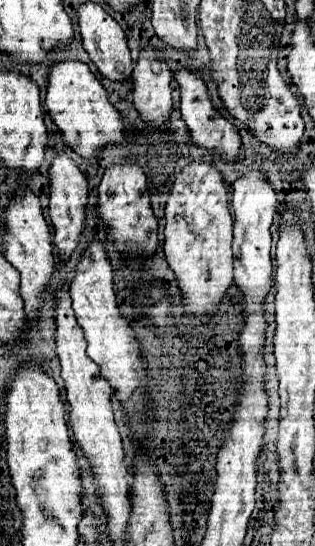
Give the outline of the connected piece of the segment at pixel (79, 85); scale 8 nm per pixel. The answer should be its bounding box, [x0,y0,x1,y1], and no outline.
[45,60,123,158]

